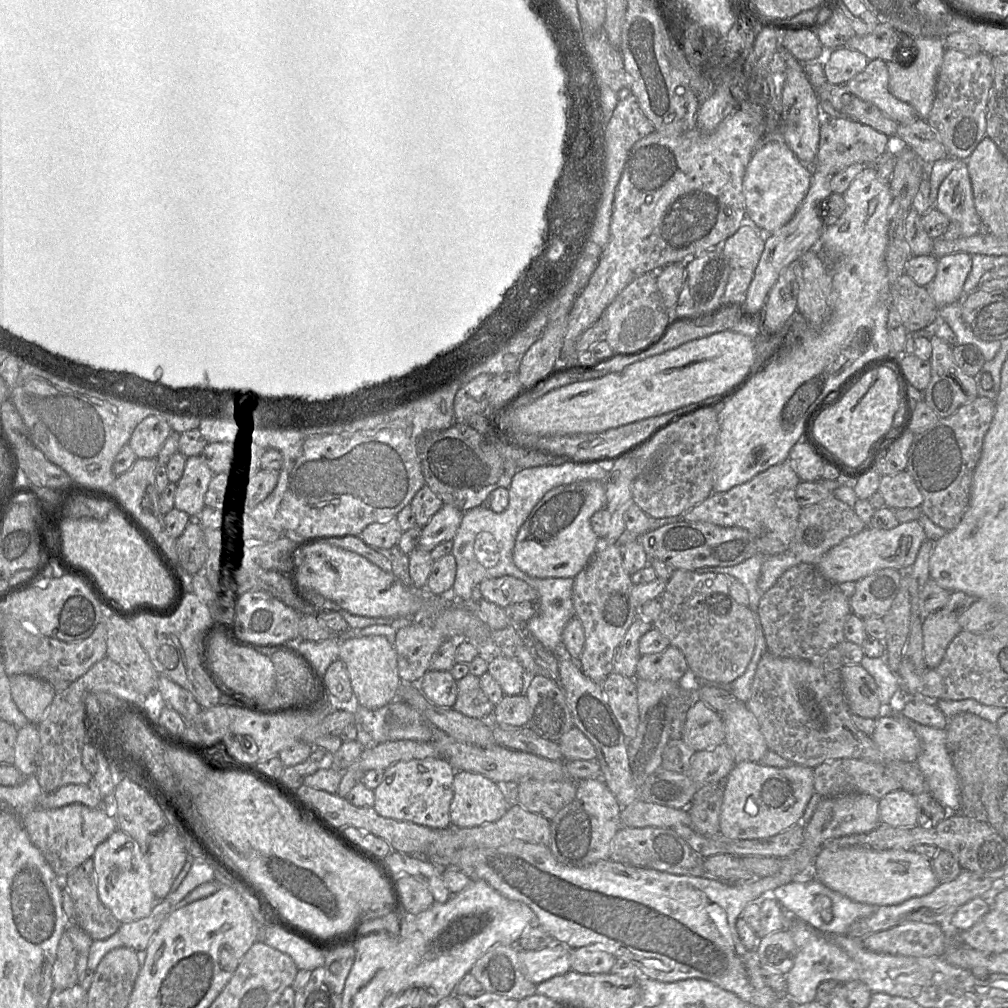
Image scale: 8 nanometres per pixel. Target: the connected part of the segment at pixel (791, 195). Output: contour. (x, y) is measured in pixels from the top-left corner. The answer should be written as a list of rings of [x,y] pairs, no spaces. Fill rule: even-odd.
[[[777,133],[763,141],[751,157],[743,179],[748,221],[765,234],[787,224],[803,201],[812,178],[812,168],[802,163]]]

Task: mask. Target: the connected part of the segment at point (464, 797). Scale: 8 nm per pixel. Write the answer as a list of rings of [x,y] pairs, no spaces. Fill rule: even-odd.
[[[457,770],[453,790],[450,821],[455,827],[471,828],[497,821],[511,805],[500,784],[478,773]]]

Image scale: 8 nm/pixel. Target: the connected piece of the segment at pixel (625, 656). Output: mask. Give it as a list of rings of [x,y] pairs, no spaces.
[[[640,615],[634,620],[616,651],[614,672],[628,678],[635,678],[636,666],[641,657],[639,640],[652,627],[653,624]]]

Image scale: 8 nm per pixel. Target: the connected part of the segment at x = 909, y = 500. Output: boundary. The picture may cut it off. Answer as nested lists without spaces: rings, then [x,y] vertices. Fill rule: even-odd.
[[[906,470],[881,476],[878,492],[891,509],[915,508],[923,502],[923,495]]]

